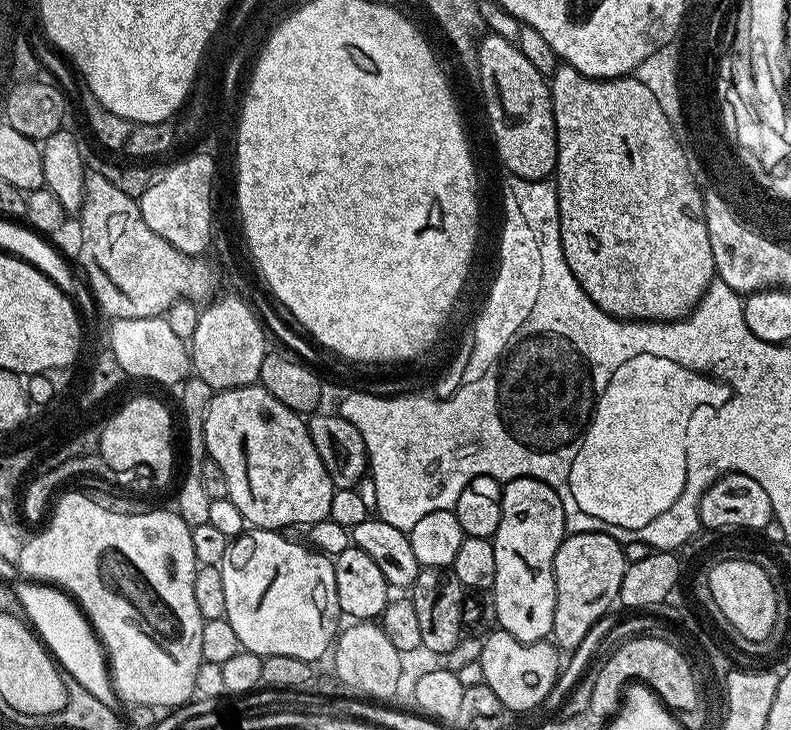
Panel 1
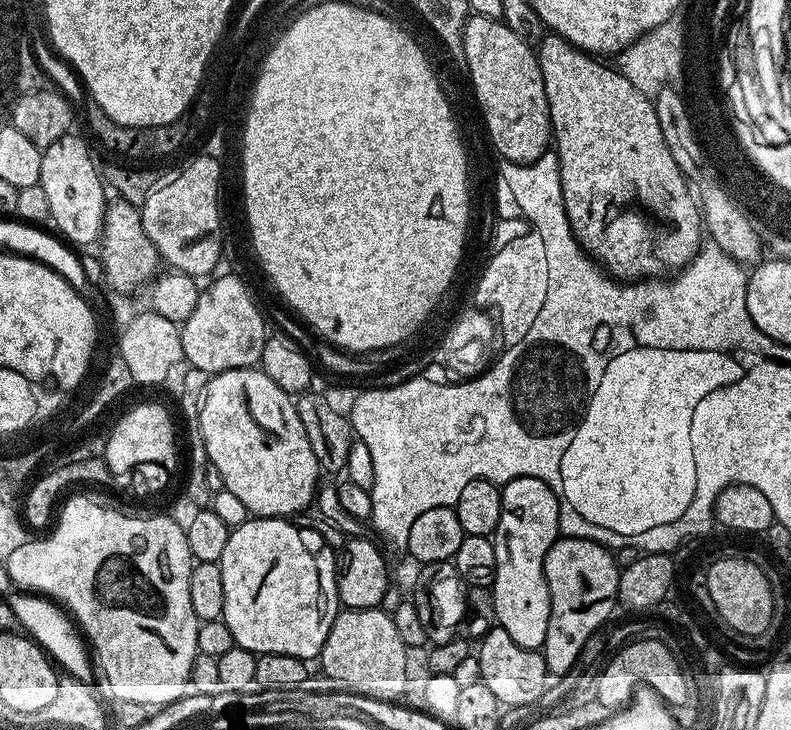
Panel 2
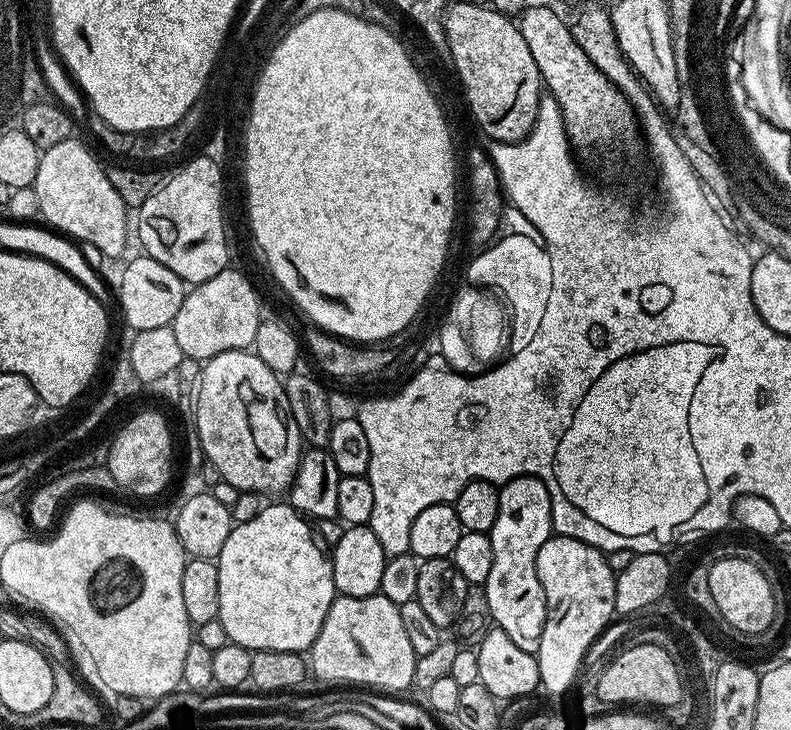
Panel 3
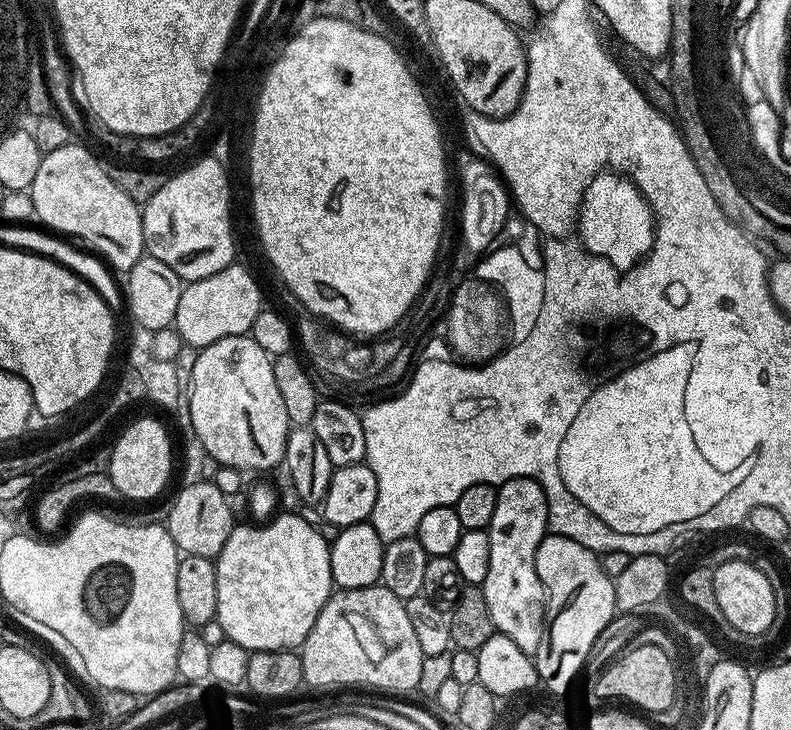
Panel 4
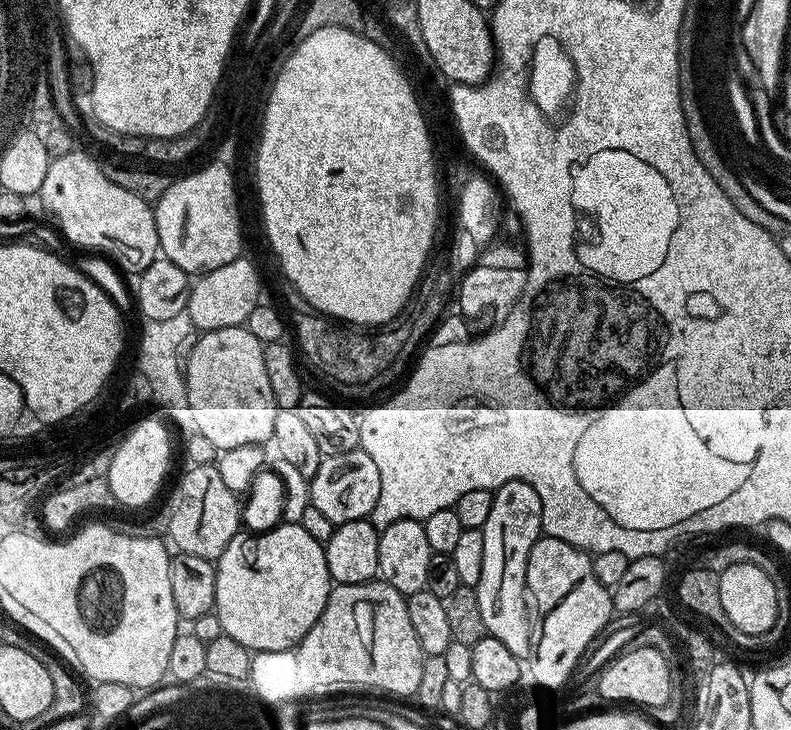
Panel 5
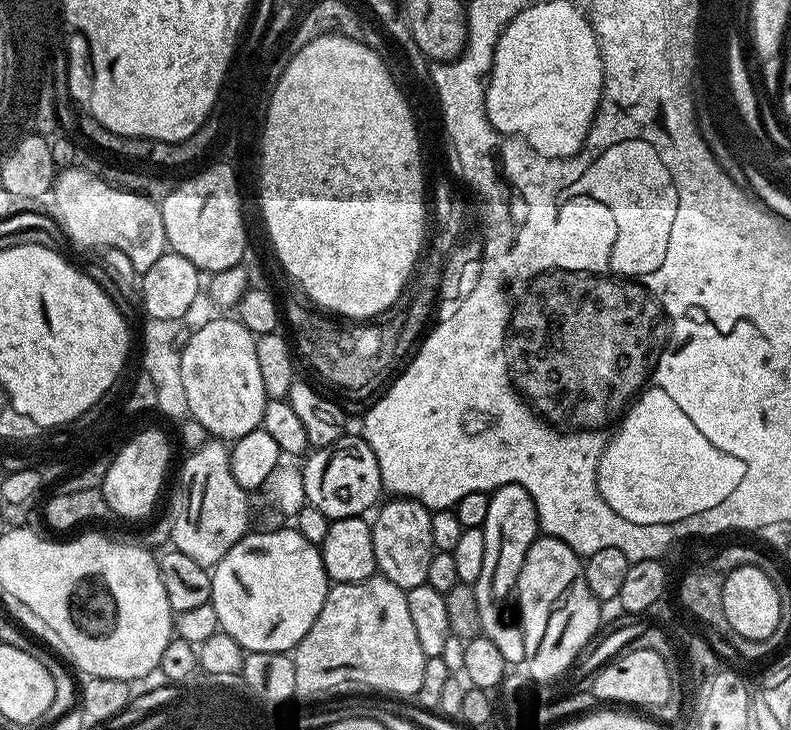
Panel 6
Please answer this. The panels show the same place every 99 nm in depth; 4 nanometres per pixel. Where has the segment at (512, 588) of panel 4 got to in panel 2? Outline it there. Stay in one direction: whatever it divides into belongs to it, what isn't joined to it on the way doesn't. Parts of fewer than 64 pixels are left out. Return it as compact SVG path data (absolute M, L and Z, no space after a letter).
M516 476L510 483L503 485L500 501L502 514L494 533L496 577L490 589L496 611L496 624L504 628L506 634L510 634L514 642L518 642L518 646L540 650L544 646L546 626L550 618L550 594L544 577L544 559L552 543L561 535L560 503L554 490L550 490L546 482L533 476Z

